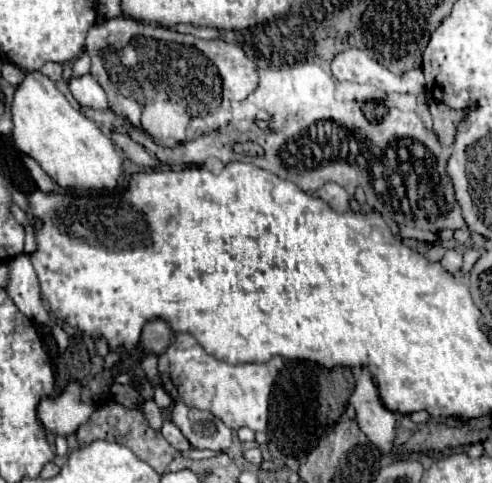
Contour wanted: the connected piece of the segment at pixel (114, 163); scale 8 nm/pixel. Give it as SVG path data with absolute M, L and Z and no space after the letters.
M27 72L13 100L15 146L31 156L63 190L115 190L123 178L125 154L91 118L73 108L41 72Z

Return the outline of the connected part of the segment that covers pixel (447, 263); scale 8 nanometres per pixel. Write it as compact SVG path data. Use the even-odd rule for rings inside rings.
M447 250L445 256L441 258L441 264L443 264L443 268L445 268L447 272L457 274L459 268L461 268L461 264L463 264L463 256L461 256L457 250Z

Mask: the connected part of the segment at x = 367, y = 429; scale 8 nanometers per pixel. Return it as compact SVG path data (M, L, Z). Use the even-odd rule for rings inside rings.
M365 368L359 372L357 386L349 402L357 412L357 422L363 434L367 434L369 442L379 446L379 452L387 456L395 442L395 414L383 406L377 386Z

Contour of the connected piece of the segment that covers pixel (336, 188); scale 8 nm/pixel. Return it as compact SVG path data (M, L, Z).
M327 182L317 190L317 196L327 202L335 212L347 212L349 210L349 194L335 182Z

